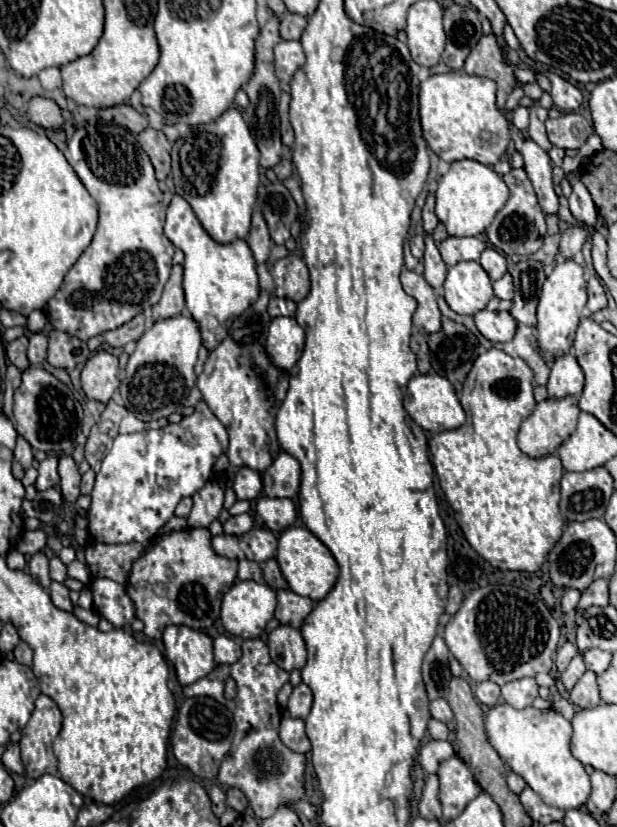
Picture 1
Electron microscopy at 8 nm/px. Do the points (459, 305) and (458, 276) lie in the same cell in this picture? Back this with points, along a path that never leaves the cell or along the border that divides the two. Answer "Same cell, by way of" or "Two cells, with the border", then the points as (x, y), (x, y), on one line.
Same cell, by way of (454, 298)

